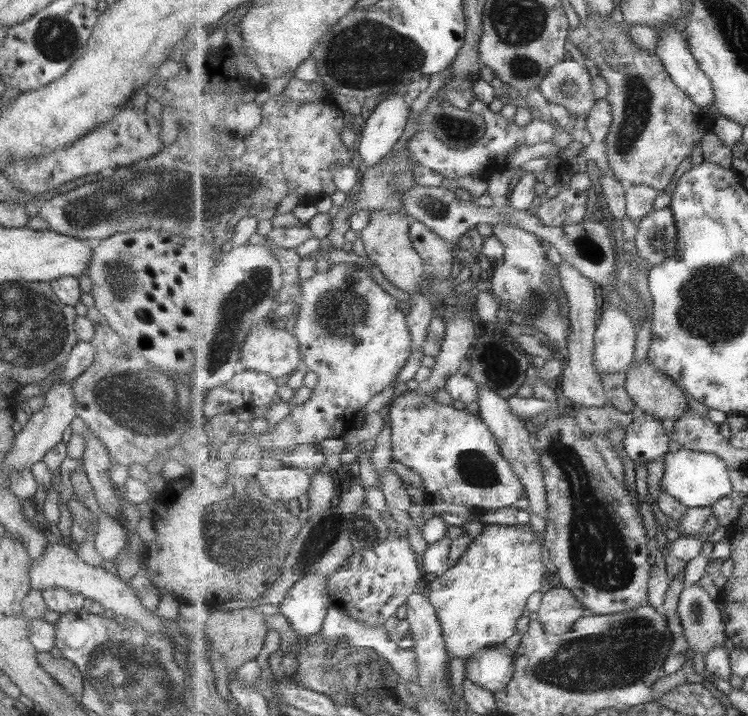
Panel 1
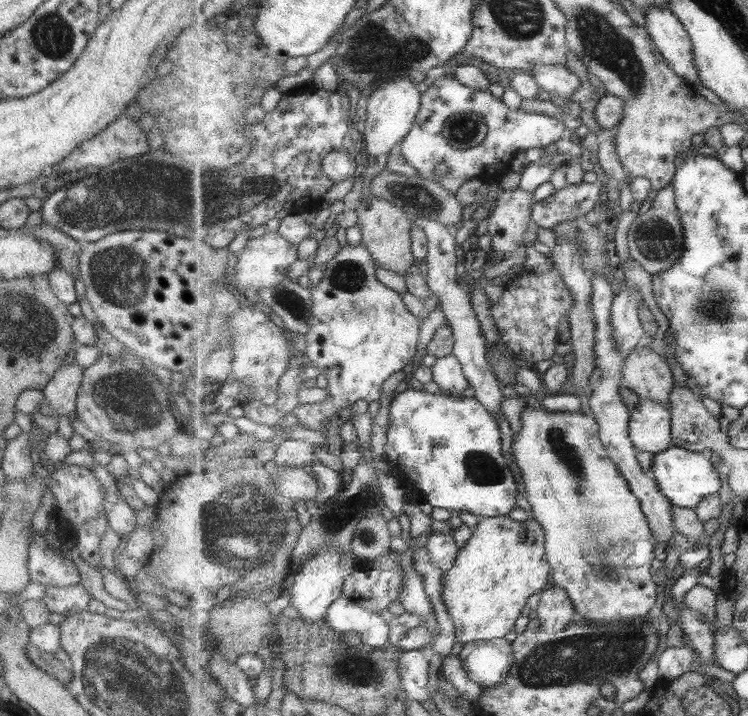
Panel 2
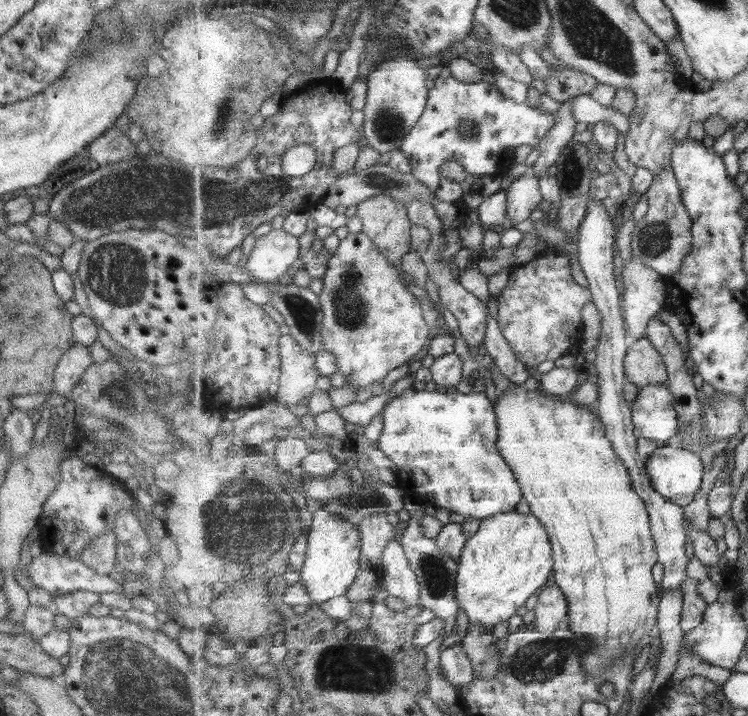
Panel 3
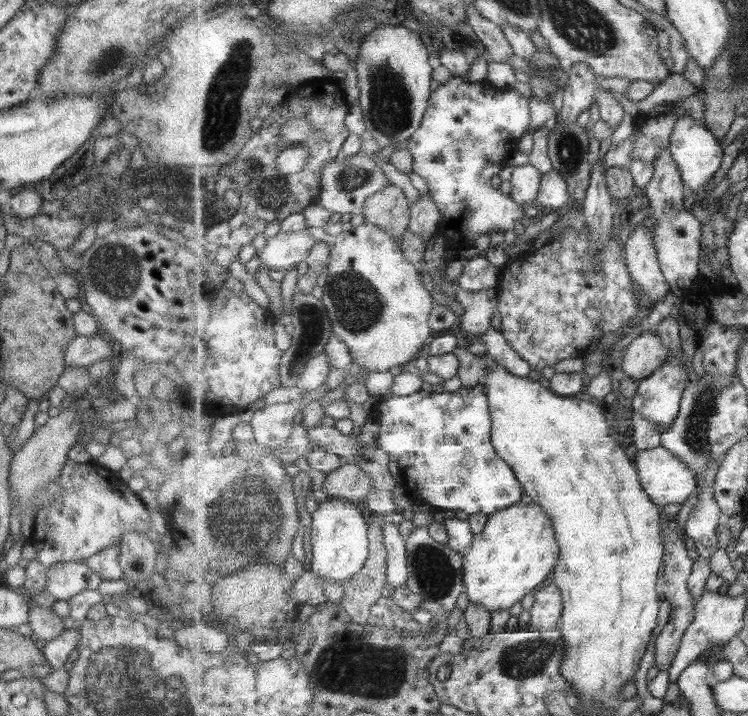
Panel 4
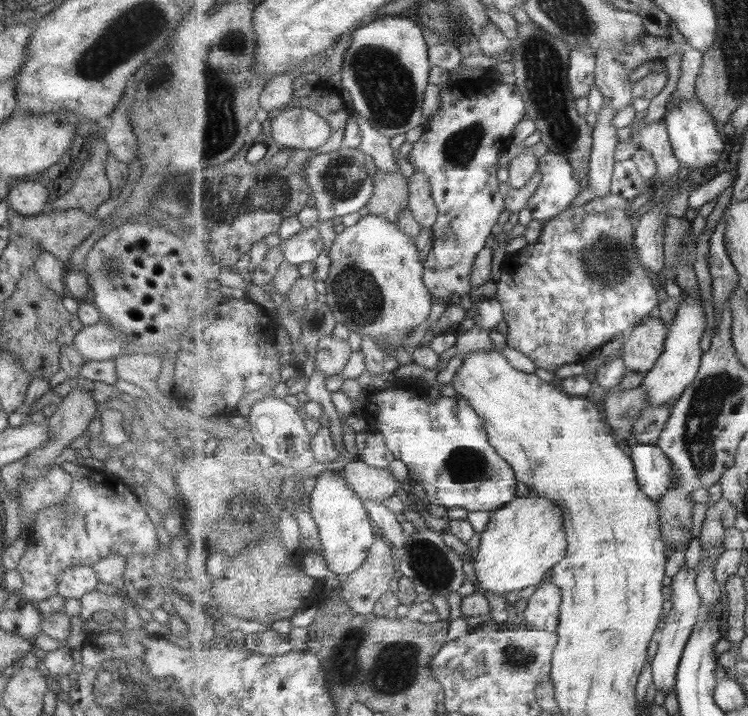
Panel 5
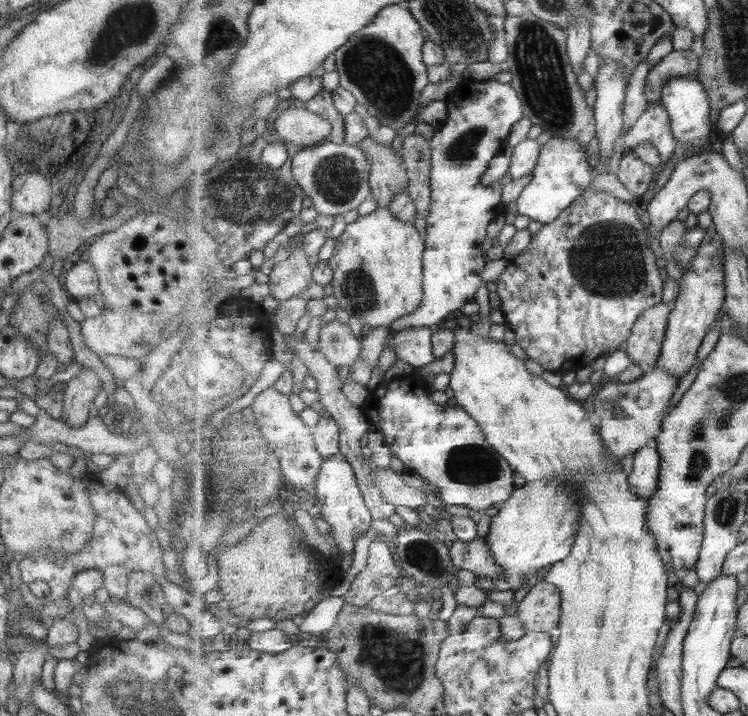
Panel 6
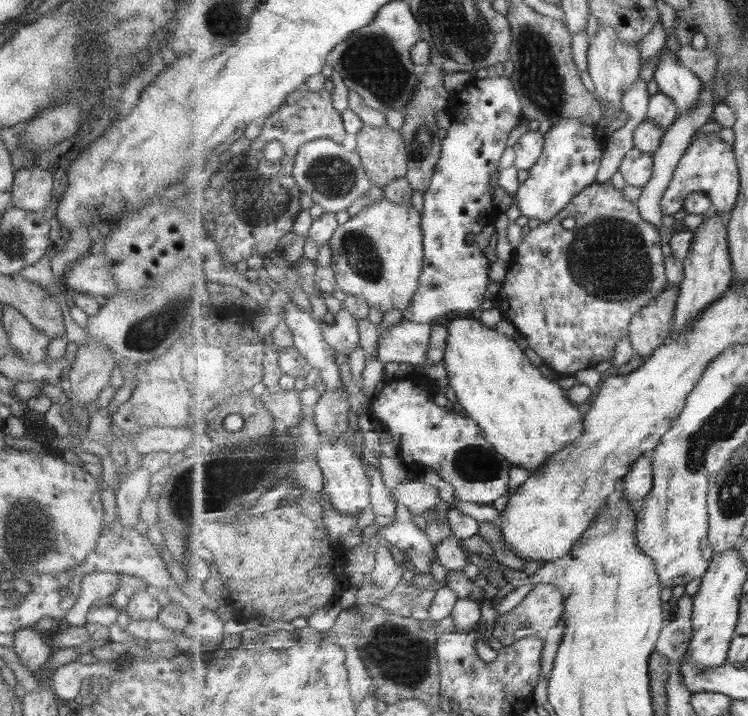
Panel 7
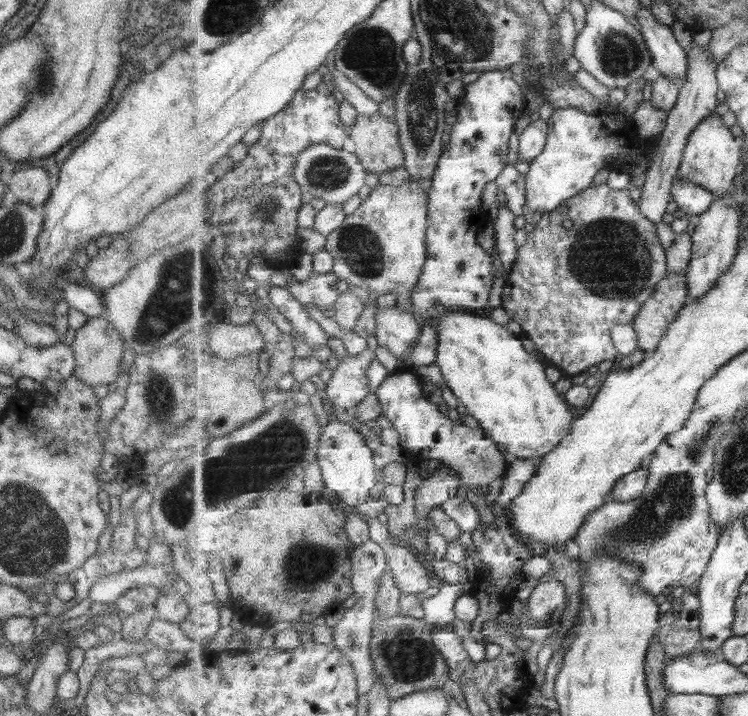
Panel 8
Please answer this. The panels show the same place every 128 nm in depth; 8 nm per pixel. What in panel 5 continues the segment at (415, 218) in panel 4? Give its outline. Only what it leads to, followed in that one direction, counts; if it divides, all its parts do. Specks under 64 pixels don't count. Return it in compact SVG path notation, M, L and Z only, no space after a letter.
M415 169L410 180L409 208L422 224L422 228L432 228L438 219L438 208L432 194L432 184L429 178Z

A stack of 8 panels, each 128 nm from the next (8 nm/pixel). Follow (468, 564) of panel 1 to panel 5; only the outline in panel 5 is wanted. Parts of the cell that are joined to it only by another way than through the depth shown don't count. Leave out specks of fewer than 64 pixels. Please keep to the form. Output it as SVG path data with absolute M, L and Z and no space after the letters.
M533 490L493 512L480 538L478 554L472 561L477 582L489 594L493 592L501 597L504 593L522 595L536 589L568 555L568 533L562 509Z

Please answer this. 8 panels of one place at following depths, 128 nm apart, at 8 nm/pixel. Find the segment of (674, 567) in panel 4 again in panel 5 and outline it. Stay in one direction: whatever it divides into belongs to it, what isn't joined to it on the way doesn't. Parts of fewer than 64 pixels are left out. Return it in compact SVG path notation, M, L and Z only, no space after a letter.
M682 565L680 570L672 578L672 595L670 599L673 604L672 609L665 617L664 627L662 628L662 639L650 664L655 688L657 691L663 691L665 696L671 690L676 692L677 675L684 650L691 639L691 634L695 626L697 626L699 621L706 618L706 613L703 610L703 600L696 585L697 572L697 567L691 569L689 566Z

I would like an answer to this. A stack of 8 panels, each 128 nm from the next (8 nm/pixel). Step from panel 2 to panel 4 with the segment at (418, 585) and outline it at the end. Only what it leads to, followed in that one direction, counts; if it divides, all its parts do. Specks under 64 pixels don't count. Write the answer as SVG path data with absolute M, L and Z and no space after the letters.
M384 516L386 520L383 527L383 538L385 539L389 558L387 559L388 583L396 588L403 588L408 584L409 567L407 564L408 550L406 540L399 532L399 526L391 522L390 516Z

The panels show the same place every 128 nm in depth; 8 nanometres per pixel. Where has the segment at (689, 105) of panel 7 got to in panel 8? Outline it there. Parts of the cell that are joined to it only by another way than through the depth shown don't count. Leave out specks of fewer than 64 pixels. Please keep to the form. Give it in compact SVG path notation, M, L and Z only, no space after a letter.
M643 8L637 21L637 26L652 52L654 68L663 76L683 84L689 70L689 57L688 52L679 44L673 28L660 24L651 8Z

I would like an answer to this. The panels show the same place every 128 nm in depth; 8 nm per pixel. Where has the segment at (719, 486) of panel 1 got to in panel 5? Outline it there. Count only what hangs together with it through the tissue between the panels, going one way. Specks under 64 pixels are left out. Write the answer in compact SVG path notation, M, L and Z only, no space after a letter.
M640 444L633 446L631 457L637 471L641 490L659 503L673 485L673 465L667 453L657 445Z

